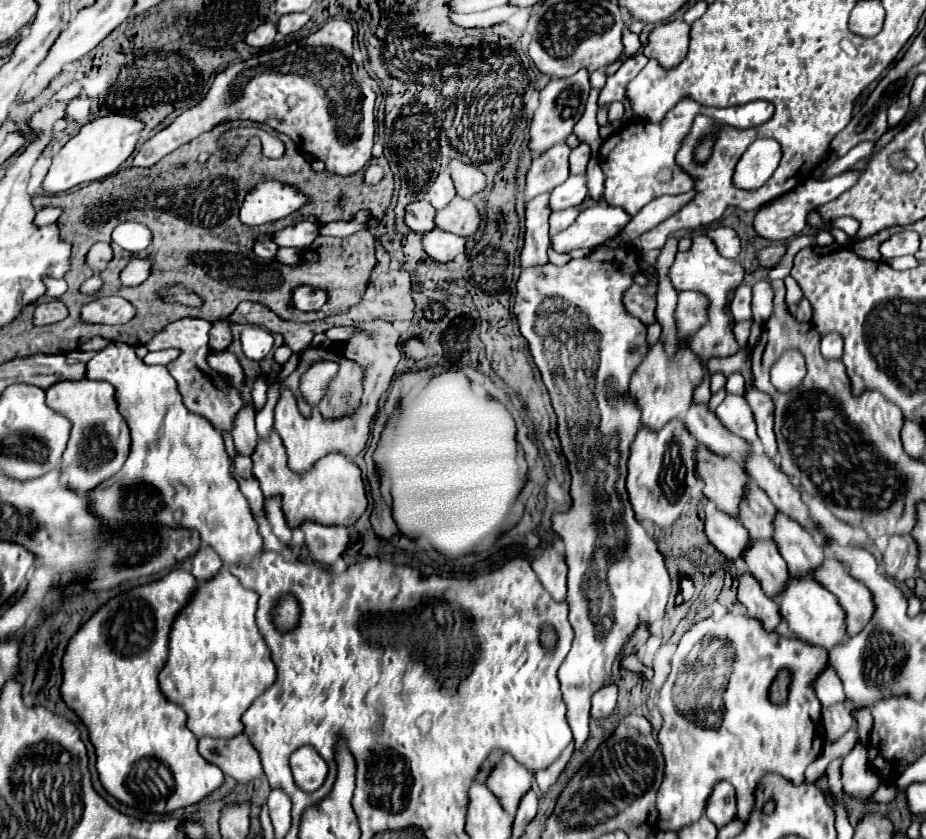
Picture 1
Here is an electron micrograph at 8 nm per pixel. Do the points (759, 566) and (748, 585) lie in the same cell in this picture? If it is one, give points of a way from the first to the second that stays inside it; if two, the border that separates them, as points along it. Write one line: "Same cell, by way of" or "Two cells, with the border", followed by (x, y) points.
Two cells, with the border (746, 570), (748, 572), (751, 572), (760, 581), (763, 591), (767, 594), (767, 597), (779, 601)

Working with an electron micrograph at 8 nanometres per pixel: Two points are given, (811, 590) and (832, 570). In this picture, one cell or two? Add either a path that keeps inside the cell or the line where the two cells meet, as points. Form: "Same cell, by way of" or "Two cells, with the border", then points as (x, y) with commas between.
Two cells, with the border (812, 576), (837, 597), (841, 607), (845, 610), (846, 635)

